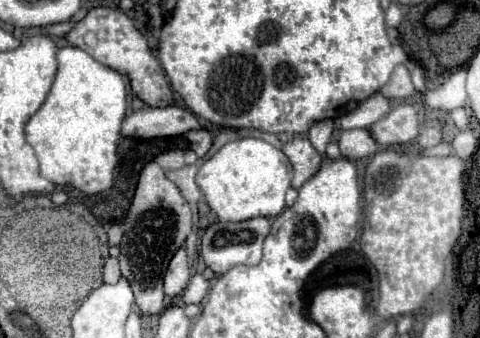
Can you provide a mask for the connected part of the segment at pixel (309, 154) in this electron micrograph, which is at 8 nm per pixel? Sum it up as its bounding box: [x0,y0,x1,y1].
[284,137,322,189]

